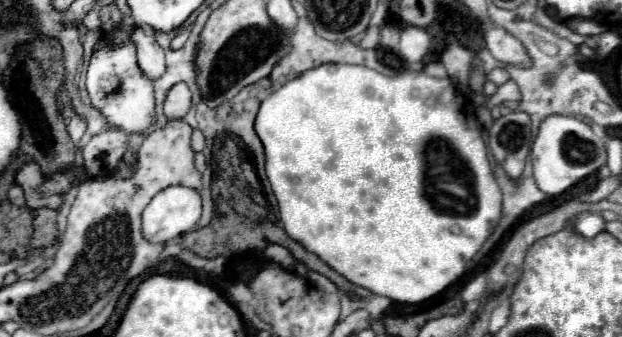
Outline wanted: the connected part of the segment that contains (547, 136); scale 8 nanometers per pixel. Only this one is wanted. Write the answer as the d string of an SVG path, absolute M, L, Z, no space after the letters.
M548 116L532 146L532 168L538 188L548 196L558 196L582 178L590 176L606 164L606 142L592 130L590 124L576 116Z

